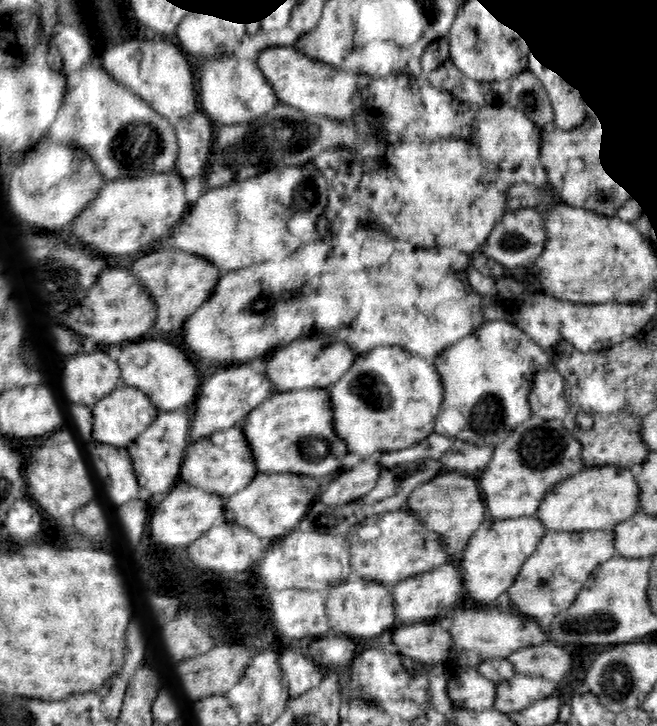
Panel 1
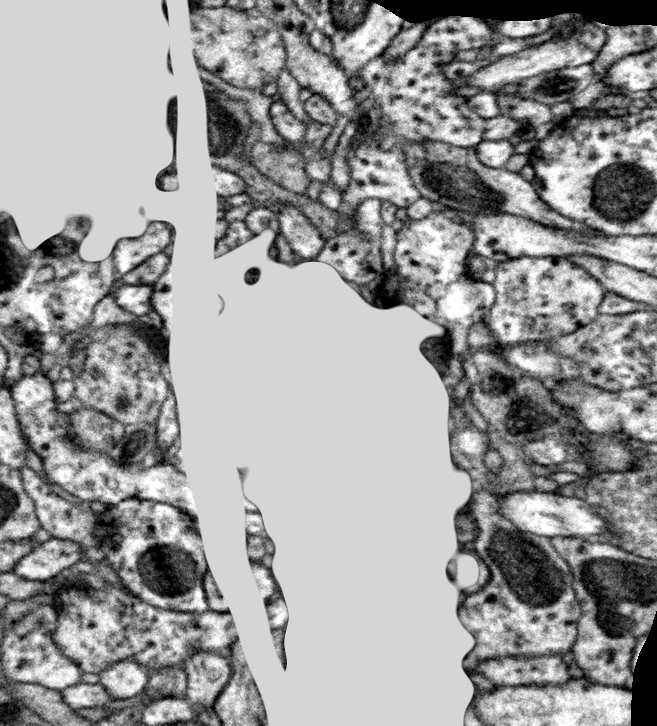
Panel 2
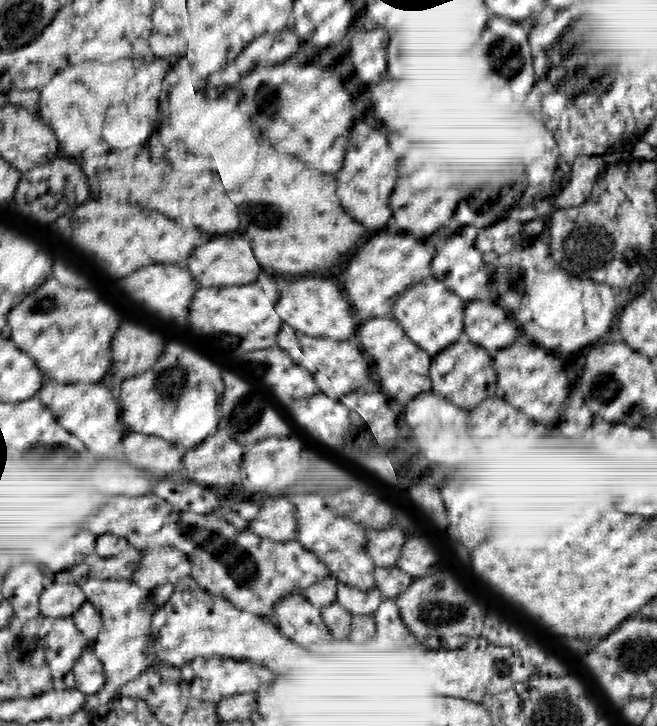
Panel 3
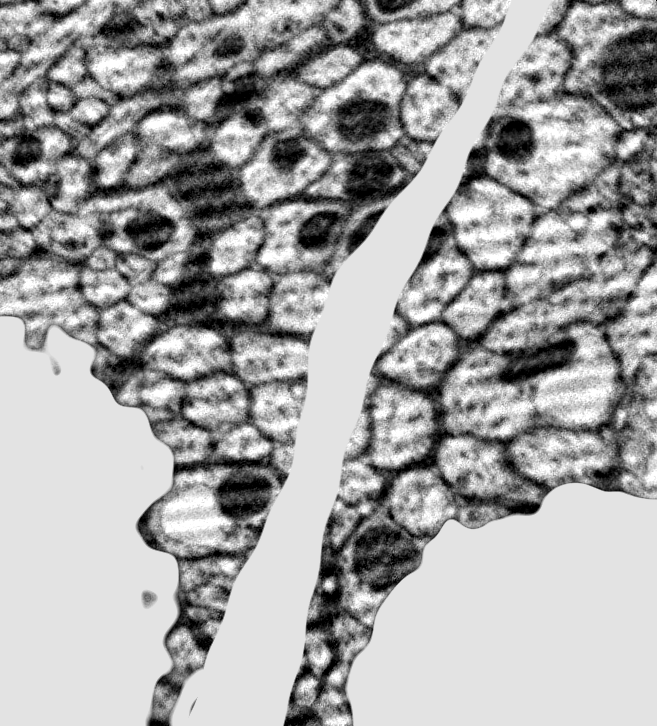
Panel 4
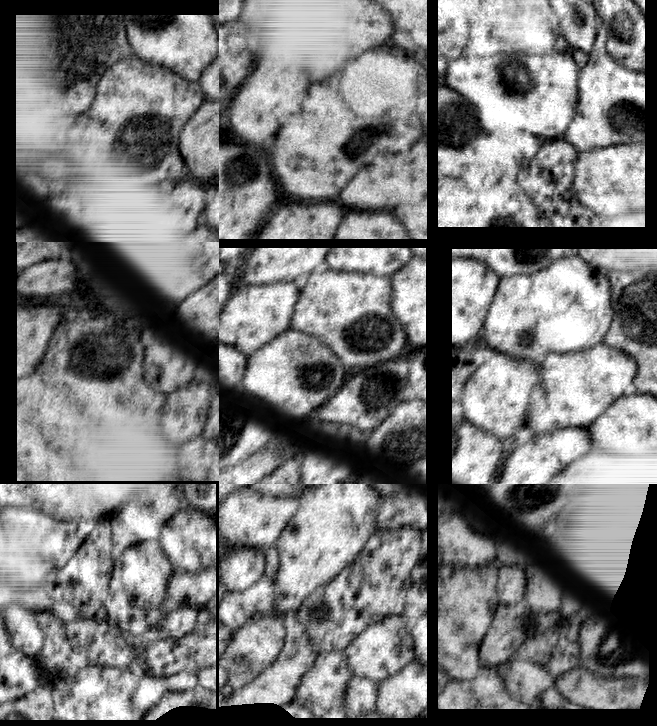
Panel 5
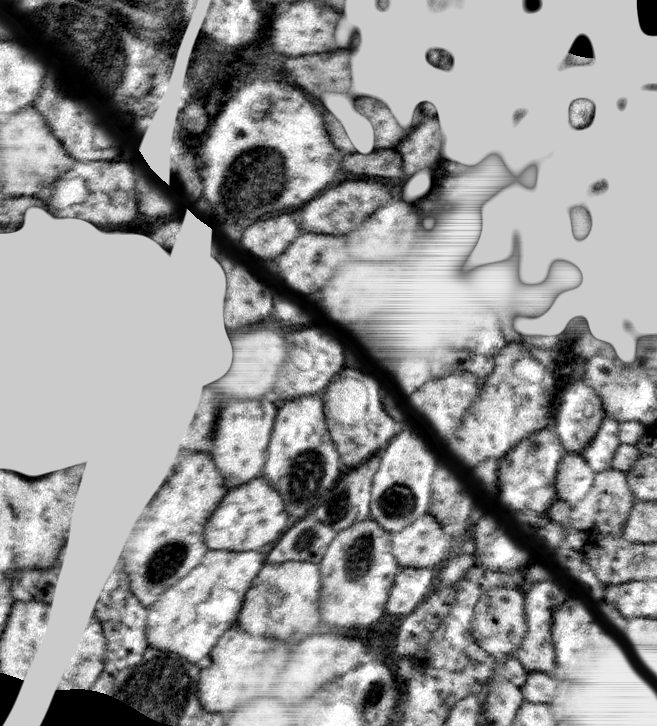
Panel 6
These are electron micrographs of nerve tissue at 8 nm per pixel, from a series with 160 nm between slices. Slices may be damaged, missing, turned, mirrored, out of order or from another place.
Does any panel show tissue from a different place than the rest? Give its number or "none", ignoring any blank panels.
2

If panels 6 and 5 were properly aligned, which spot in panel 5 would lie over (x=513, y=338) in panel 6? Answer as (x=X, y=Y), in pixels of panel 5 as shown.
(x=188, y=453)

